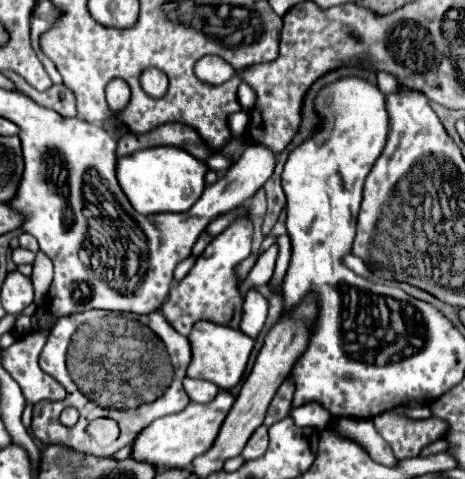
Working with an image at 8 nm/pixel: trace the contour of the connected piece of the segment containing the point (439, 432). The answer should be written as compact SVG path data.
M392 412L378 414L374 418L374 426L398 458L418 456L422 448L444 438L448 432L448 424L434 416L428 420L408 420Z

